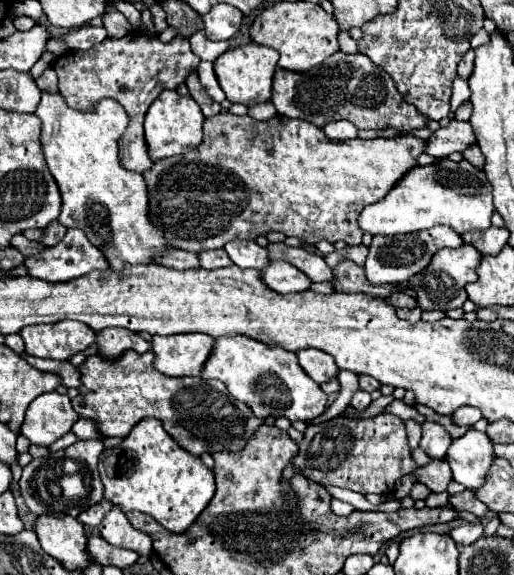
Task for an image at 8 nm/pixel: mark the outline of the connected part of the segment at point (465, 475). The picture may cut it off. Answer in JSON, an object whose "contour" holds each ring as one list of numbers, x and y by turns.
{"contour":[[468,430,464,436,452,440,446,460,452,468,454,480,466,488,482,486,486,470,494,460,492,442,484,432]]}

